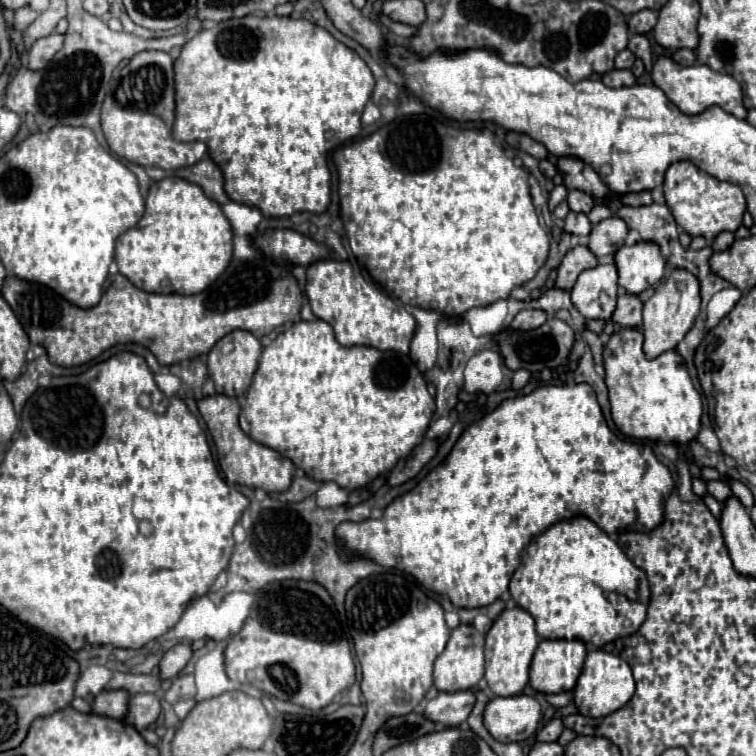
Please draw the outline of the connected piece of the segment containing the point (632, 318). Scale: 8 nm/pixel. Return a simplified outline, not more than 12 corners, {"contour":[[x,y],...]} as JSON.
{"contour":[[618,298],[612,322],[618,328],[642,326],[642,300]]}

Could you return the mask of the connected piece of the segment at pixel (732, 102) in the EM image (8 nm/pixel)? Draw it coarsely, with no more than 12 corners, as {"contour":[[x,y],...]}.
{"contour":[[658,58],[652,82],[688,116],[748,116],[742,86],[704,64]]}

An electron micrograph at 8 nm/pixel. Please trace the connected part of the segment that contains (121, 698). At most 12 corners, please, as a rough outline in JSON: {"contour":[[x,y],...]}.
{"contour":[[102,690],[92,712],[124,720],[130,692]]}

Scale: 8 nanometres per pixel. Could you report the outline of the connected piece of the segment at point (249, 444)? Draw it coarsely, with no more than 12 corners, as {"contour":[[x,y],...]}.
{"contour":[[204,396],[198,410],[228,482],[288,490],[292,460],[238,426],[240,404]]}

